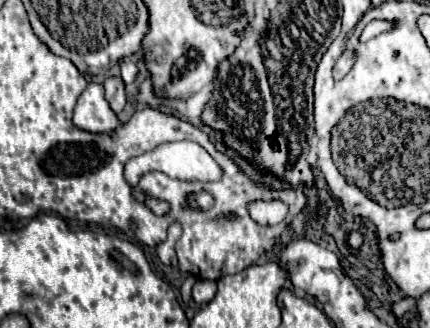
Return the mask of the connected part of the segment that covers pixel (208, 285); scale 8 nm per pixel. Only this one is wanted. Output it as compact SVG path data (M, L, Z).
M198 280L192 288L192 298L196 304L206 304L214 298L216 294L216 282L212 280Z

